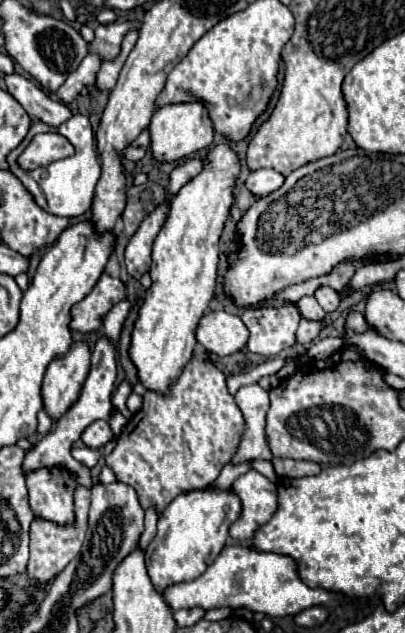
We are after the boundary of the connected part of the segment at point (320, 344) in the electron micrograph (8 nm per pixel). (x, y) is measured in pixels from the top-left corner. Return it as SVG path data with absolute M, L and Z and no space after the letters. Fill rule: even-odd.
M328 337L314 343L307 351L310 361L317 361L328 358L330 355L344 347L343 337Z

